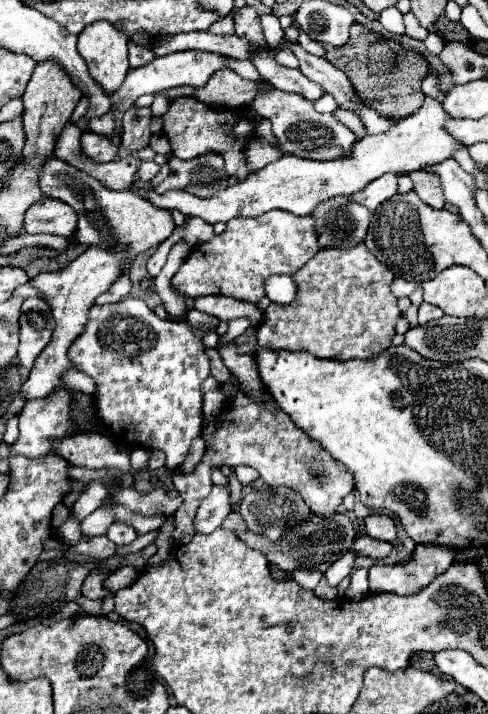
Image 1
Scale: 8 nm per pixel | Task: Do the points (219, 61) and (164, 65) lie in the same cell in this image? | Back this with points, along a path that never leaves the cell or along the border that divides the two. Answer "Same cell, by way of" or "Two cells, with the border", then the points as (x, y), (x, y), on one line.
Same cell, by way of (173, 71)

